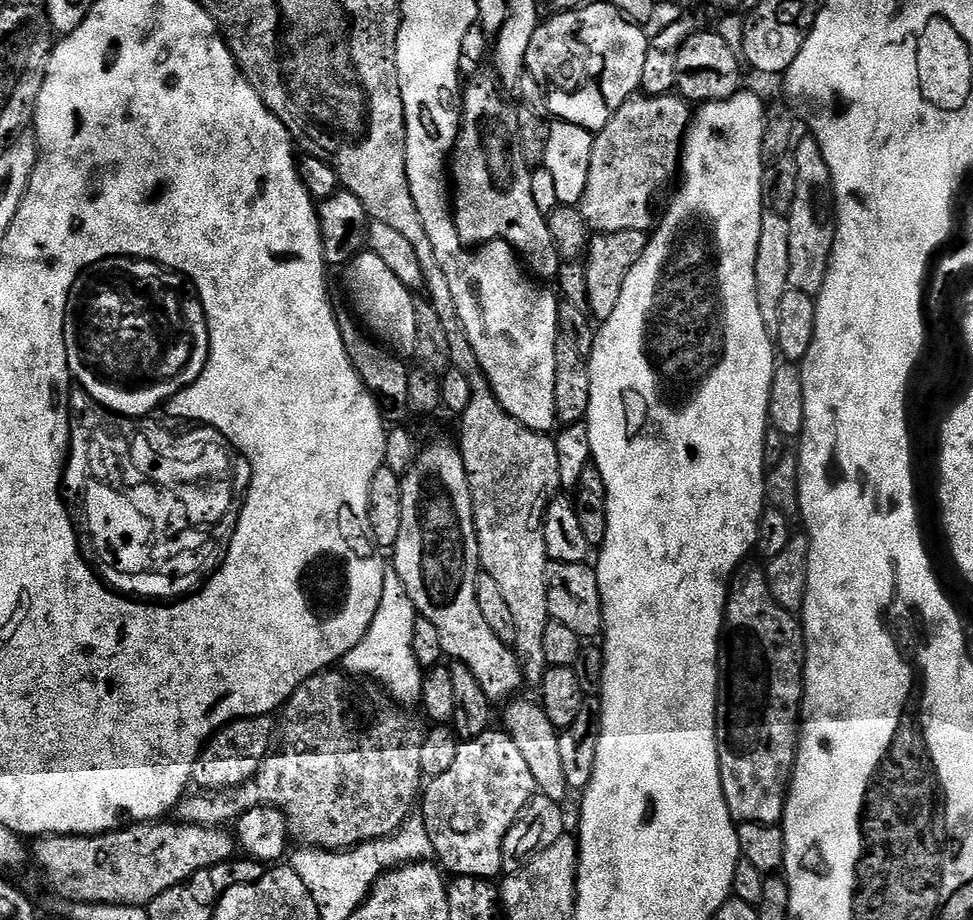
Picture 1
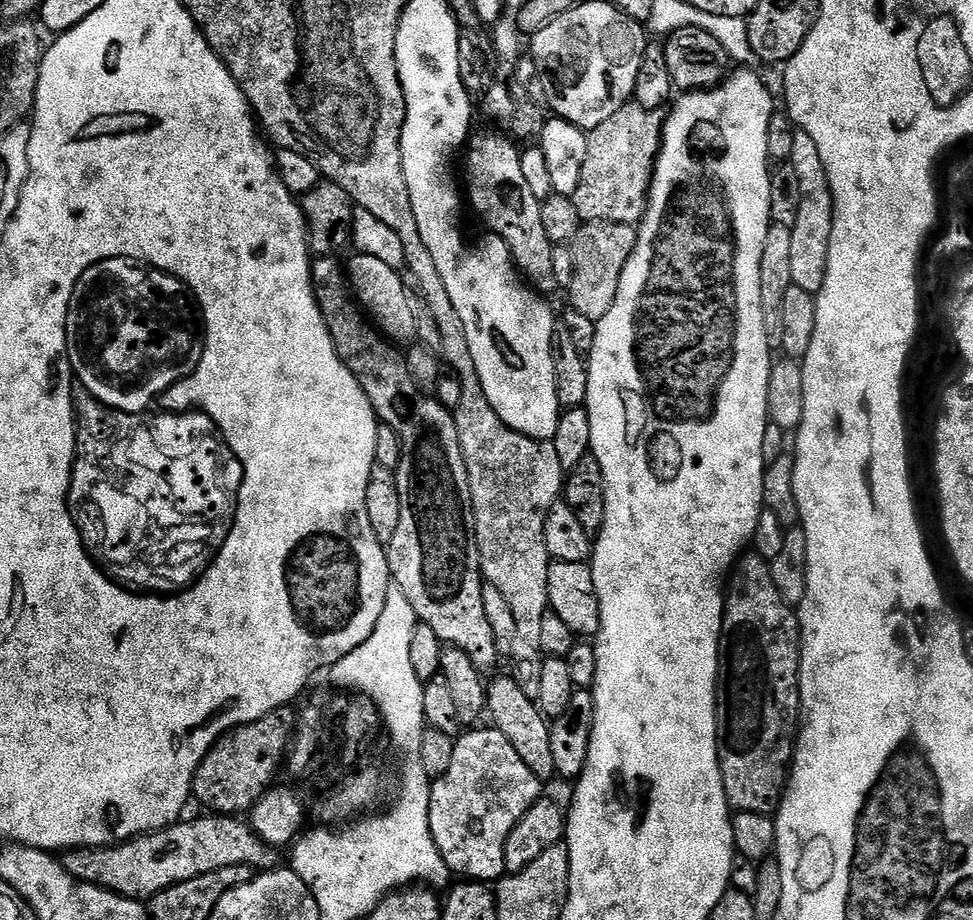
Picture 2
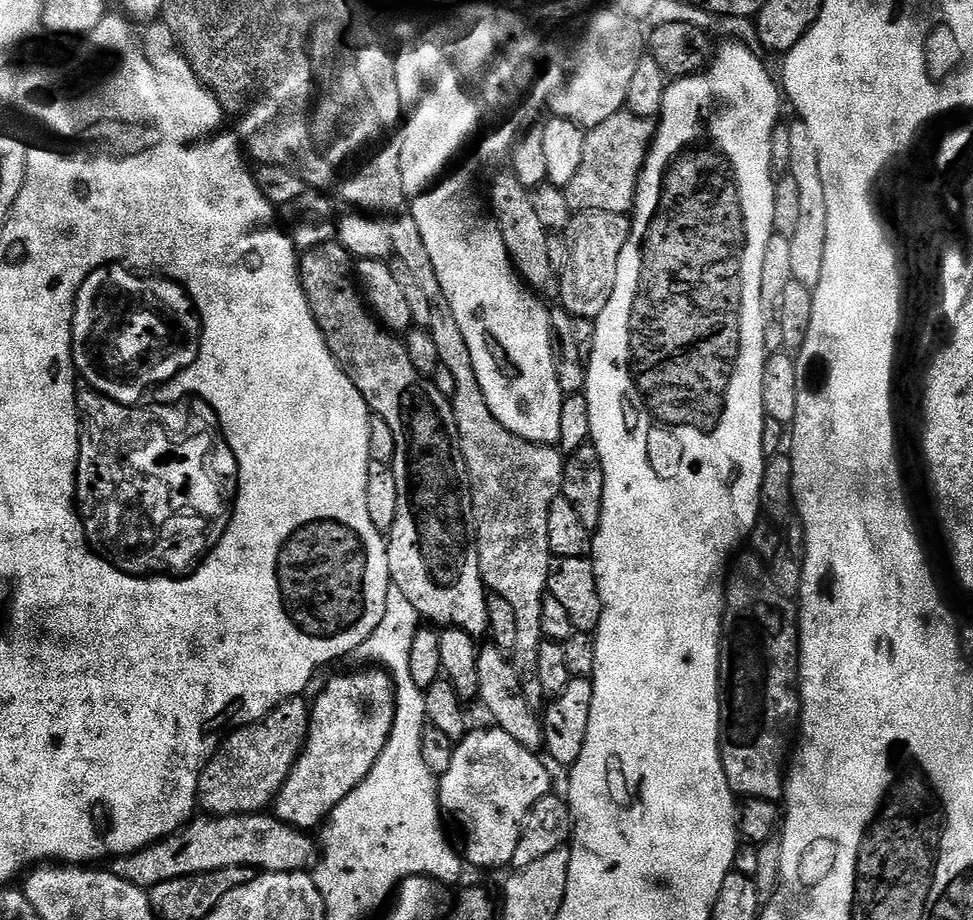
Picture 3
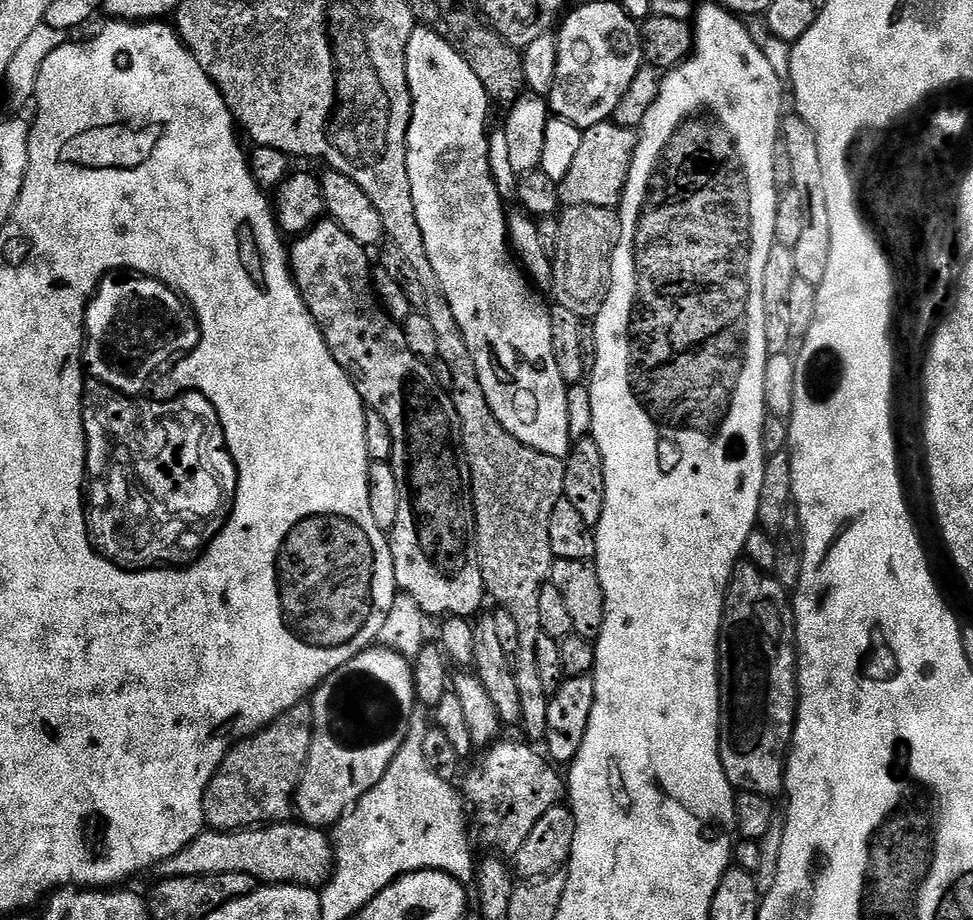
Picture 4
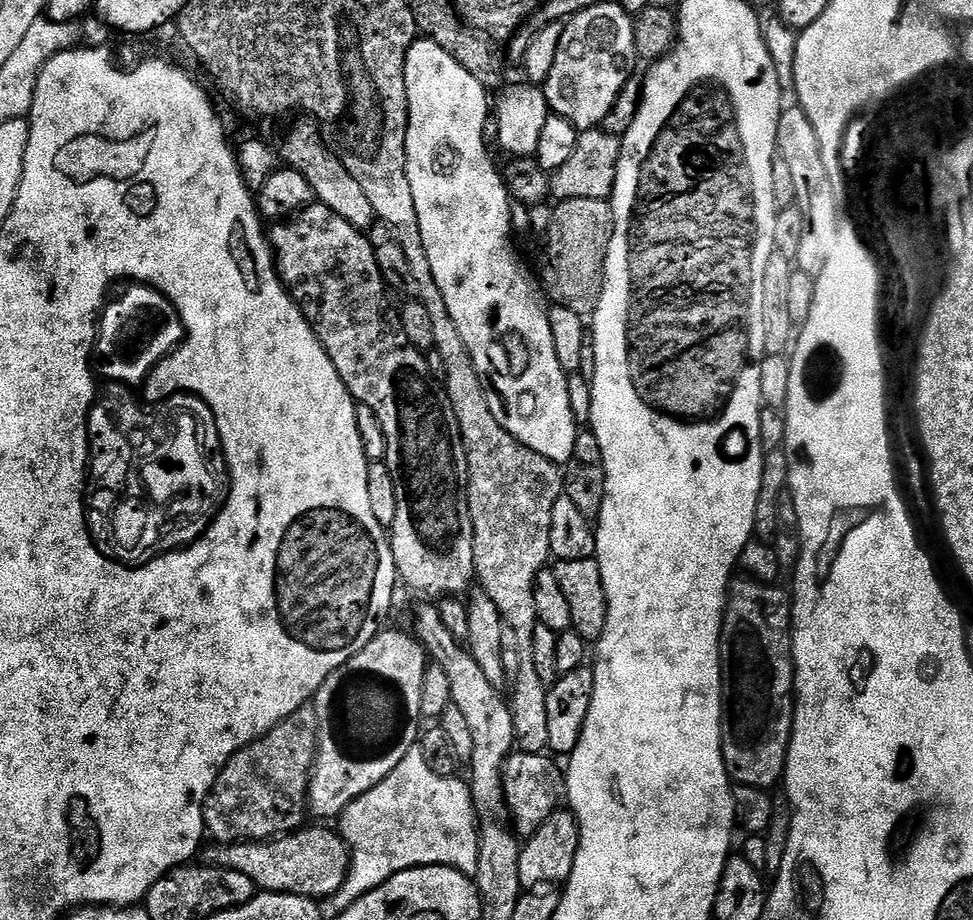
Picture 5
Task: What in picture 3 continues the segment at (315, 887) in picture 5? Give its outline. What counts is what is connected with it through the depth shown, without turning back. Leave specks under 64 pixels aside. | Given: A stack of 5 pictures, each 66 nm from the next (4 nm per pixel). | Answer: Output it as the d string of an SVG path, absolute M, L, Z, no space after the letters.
M257 814L254 816L203 818L204 820L193 819L187 826L181 828L175 836L158 840L150 847L143 848L141 852L133 852L131 856L117 859L114 872L117 876L129 880L131 884L137 884L142 889L150 890L156 884L170 882L174 878L213 872L214 870L226 870L227 868L250 868L260 874L305 871L313 863L316 852L313 837L311 840L308 837L311 835L307 831L290 828L281 824L279 820L267 816L269 815Z

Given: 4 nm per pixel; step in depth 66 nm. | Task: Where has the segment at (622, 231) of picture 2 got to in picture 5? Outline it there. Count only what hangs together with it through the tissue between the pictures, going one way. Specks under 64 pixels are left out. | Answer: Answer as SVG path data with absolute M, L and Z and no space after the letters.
M570 198L555 205L554 220L550 222L548 235L542 240L544 260L548 263L544 268L544 280L542 276L542 288L552 304L566 306L566 310L574 310L574 314L579 316L591 317L596 311L604 289L604 255L608 253L610 237L612 237L612 210L608 200Z

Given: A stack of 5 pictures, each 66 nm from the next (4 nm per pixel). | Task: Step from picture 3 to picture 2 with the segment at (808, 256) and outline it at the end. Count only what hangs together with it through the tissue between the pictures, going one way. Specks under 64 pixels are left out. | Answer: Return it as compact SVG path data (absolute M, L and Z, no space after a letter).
M797 131L794 138L794 150L791 161L798 174L798 183L802 189L802 202L798 206L798 218L792 229L790 249L790 278L792 284L810 293L818 293L826 282L828 255L830 254L830 234L834 226L834 198L830 190L830 178L822 158L818 155L818 146L810 134Z

